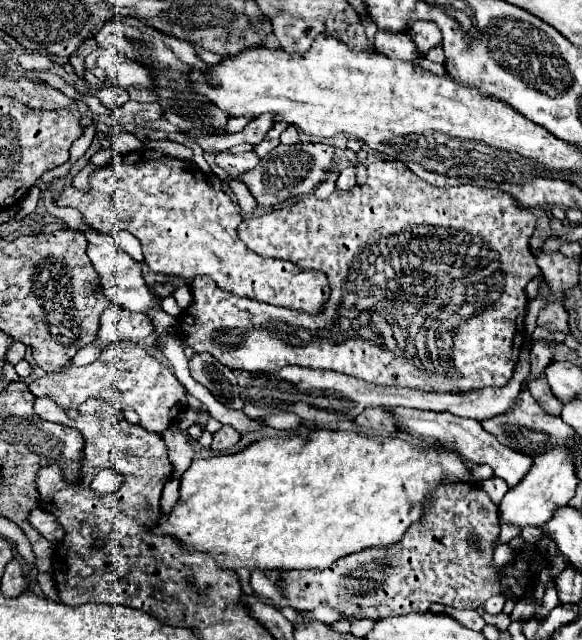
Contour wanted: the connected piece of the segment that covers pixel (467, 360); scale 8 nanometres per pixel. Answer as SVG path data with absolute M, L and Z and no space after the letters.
M381 160L373 162L367 166L367 182L363 186L355 186L349 192L335 190L327 200L317 200L315 196L307 196L291 206L269 210L261 216L247 216L241 226L239 226L239 238L243 240L245 246L251 246L255 254L271 256L271 258L281 258L297 264L299 268L313 268L321 270L329 278L331 286L331 296L325 302L325 312L321 316L309 316L303 312L293 312L289 308L281 306L271 306L265 302L233 296L231 292L225 292L209 280L209 276L195 276L191 284L193 292L193 304L179 314L179 336L185 344L189 344L195 352L211 352L221 364L227 368L237 368L237 370L247 370L247 372L273 372L283 366L305 366L313 370L335 370L343 372L373 384L381 386L405 386L405 388L415 388L415 390L425 390L425 392L471 392L481 386L504 386L513 376L515 364L519 360L519 350L523 346L523 334L525 334L525 314L527 314L527 294L525 286L527 282L539 274L535 256L531 254L529 248L529 238L535 230L535 214L529 212L527 208L517 206L517 202L501 192L501 190L487 190L479 186L433 186L425 182L423 178L415 176L409 166L401 160Z

